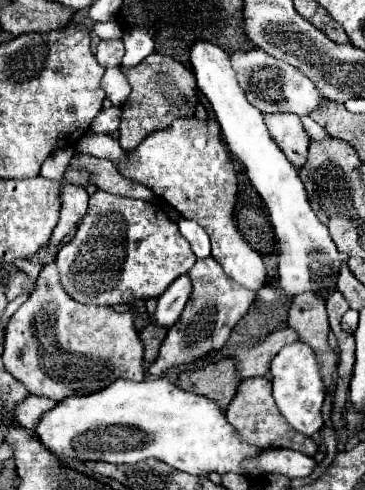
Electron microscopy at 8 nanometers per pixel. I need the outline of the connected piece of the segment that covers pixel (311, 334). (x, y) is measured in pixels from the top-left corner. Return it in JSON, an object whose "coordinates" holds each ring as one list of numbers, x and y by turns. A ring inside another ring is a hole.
{"coordinates":[[302,293,292,299,290,313,288,313,288,325,298,331,300,341,312,345,322,359,322,371,326,377,326,389,332,385,334,369,336,369,336,355,334,349,328,345,328,315,326,315,326,303,318,293]]}

